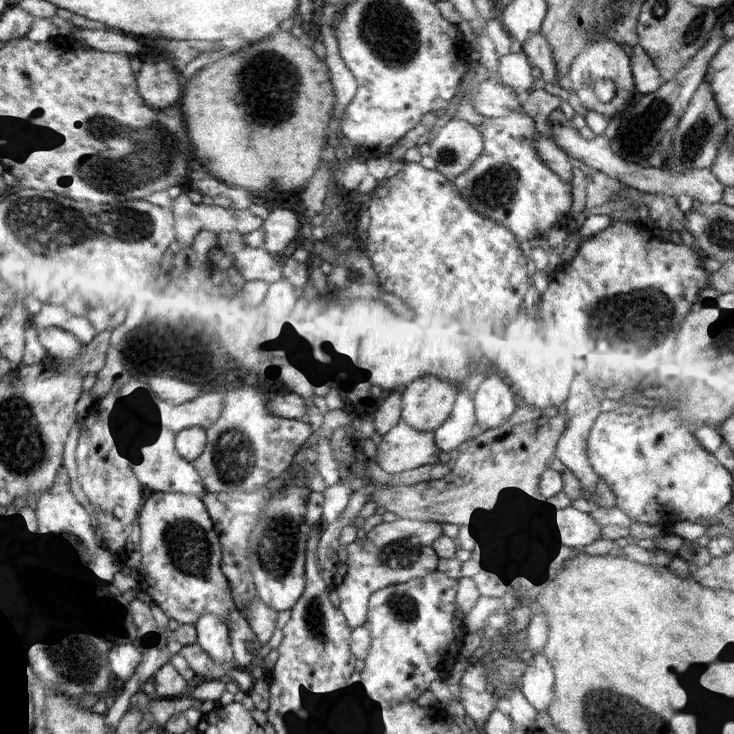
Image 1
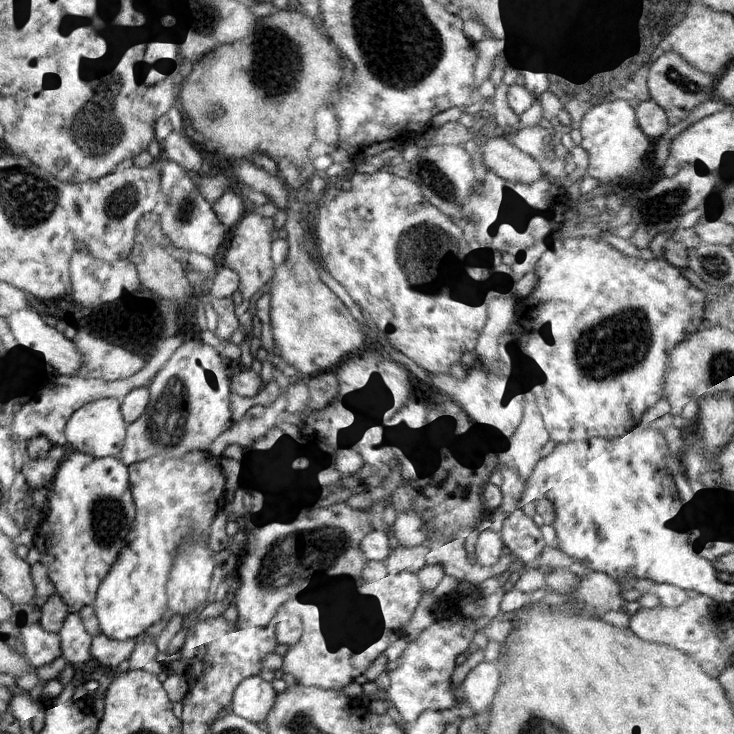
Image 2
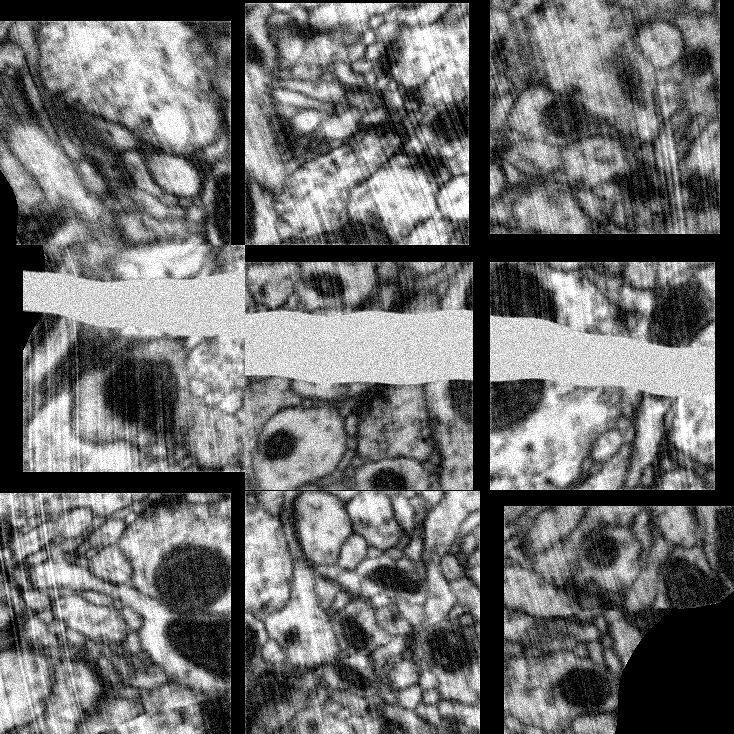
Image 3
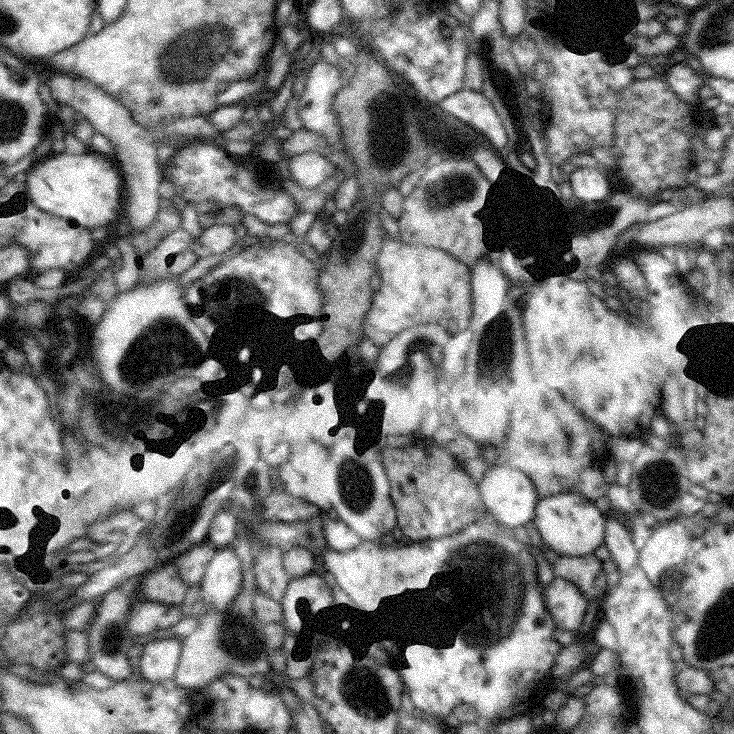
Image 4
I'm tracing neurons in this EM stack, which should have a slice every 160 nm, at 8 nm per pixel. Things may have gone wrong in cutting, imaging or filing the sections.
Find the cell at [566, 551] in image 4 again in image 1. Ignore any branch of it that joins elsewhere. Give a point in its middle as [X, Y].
[157, 462]

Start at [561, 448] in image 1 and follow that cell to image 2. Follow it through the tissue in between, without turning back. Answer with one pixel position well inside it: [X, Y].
[525, 445]

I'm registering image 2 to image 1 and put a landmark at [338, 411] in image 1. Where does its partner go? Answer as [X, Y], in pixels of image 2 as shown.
[269, 385]

